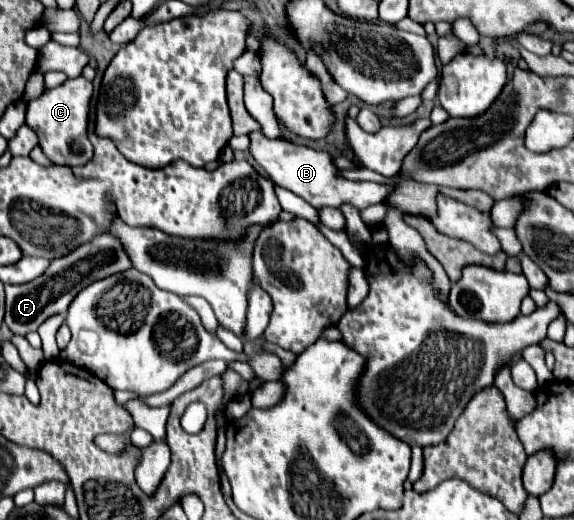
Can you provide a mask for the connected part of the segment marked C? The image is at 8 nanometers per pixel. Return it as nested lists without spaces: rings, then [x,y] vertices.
[[[82,75],[76,79],[66,79],[62,85],[42,93],[38,99],[28,103],[26,125],[34,129],[40,139],[40,147],[44,155],[56,163],[66,167],[86,165],[92,159],[92,143],[88,141],[88,105],[92,97],[92,83]]]

